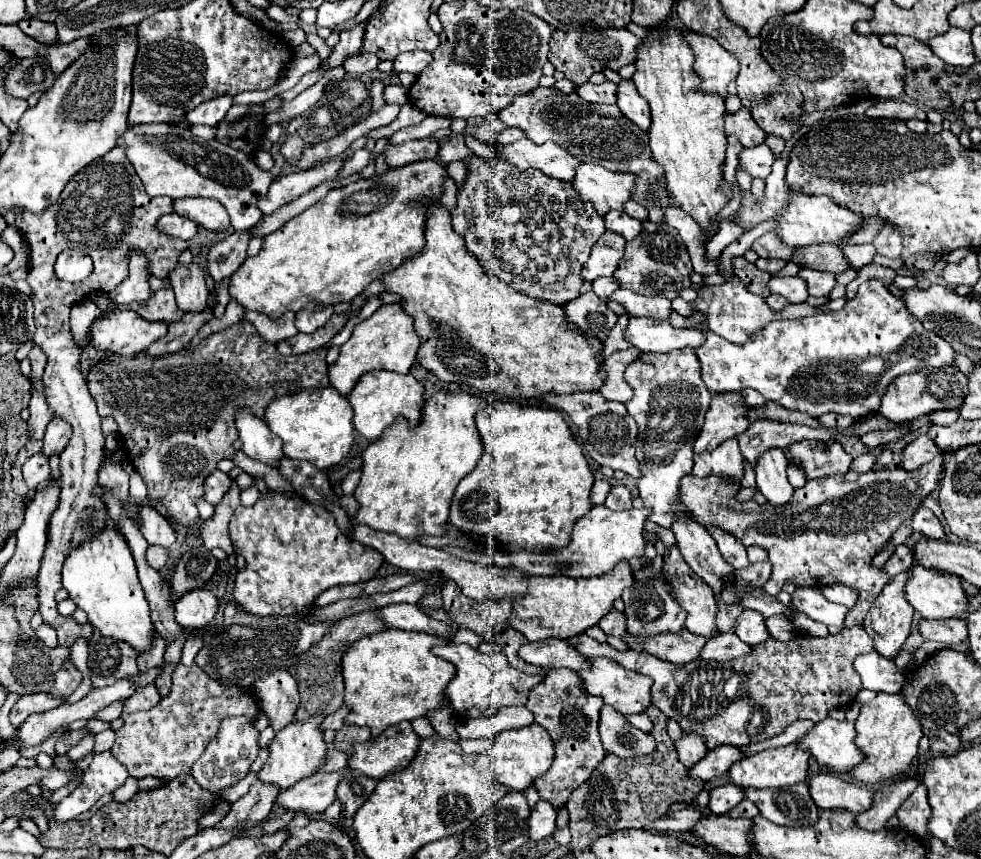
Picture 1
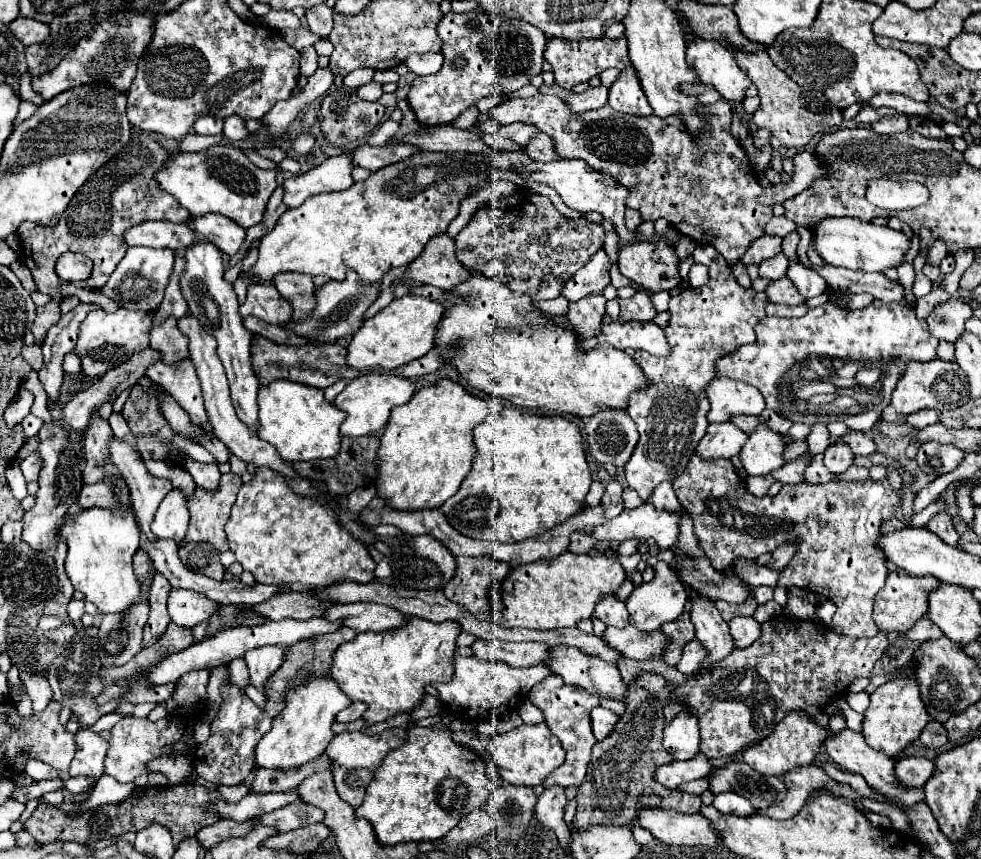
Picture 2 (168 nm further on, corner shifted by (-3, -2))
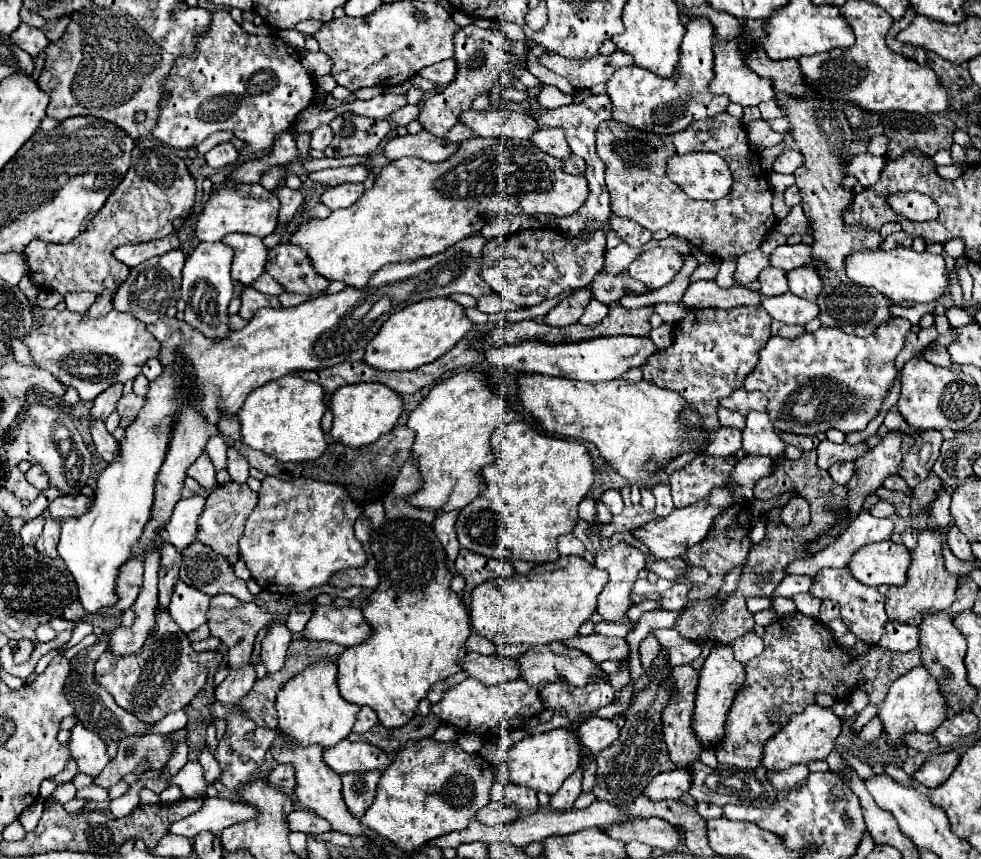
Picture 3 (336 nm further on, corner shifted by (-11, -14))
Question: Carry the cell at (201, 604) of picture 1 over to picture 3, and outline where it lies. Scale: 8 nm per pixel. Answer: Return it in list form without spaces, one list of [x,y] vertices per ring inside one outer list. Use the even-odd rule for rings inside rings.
[[[177,582],[177,588],[173,590],[169,614],[177,622],[177,626],[189,634],[197,630],[201,624],[207,622],[207,610],[209,610],[209,596],[187,586],[185,582]]]

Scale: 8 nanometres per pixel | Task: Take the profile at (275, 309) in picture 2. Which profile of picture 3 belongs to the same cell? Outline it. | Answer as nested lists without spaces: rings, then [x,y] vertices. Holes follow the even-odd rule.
[[[243,288],[243,294],[241,294],[241,310],[239,314],[245,318],[245,320],[251,320],[251,316],[255,316],[255,312],[263,306],[271,306],[271,308],[279,308],[279,300],[277,296],[269,296],[269,294],[261,294],[253,288]]]

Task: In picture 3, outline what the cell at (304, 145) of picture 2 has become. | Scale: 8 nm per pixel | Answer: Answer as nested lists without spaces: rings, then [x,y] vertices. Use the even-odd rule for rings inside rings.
[[[321,126],[321,128],[317,128],[313,134],[311,134],[311,144],[309,144],[309,148],[313,148],[313,150],[325,150],[327,146],[329,146],[329,142],[331,142],[331,128],[329,126]]]

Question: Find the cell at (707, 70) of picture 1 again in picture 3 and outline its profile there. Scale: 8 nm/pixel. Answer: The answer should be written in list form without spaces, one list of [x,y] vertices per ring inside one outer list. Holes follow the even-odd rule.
[[[747,20],[747,40],[737,40],[737,42],[727,42],[727,44],[715,44],[713,46],[715,64],[713,64],[713,80],[709,84],[709,92],[711,94],[715,94],[715,96],[725,94],[725,96],[729,96],[731,102],[741,104],[743,108],[745,106],[757,106],[757,104],[767,102],[767,100],[771,100],[775,96],[771,80],[761,78],[755,72],[751,72],[745,66],[745,62],[743,62],[743,58],[739,54],[739,50],[743,50],[745,44],[757,44],[763,38],[761,24],[763,24],[763,20]]]

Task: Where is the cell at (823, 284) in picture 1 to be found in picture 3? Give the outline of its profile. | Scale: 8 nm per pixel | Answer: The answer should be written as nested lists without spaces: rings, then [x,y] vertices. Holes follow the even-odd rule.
[[[797,268],[787,274],[789,280],[789,290],[795,296],[803,296],[809,302],[817,302],[817,296],[821,294],[821,276],[813,268]]]

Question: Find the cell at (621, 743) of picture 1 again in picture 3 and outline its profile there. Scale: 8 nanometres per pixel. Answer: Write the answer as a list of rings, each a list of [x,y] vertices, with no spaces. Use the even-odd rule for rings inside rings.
[[[587,718],[581,726],[579,726],[579,740],[583,742],[585,748],[589,748],[595,756],[597,752],[605,750],[609,744],[613,744],[619,736],[619,726],[613,720],[607,718]]]

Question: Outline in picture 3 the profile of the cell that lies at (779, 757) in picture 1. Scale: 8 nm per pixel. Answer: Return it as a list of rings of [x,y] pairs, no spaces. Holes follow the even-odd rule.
[[[813,704],[805,708],[805,712],[795,714],[789,724],[765,744],[765,752],[761,758],[761,766],[769,772],[781,772],[793,764],[809,764],[815,760],[825,760],[835,746],[835,738],[841,732],[841,720],[831,712],[831,708],[823,708]]]

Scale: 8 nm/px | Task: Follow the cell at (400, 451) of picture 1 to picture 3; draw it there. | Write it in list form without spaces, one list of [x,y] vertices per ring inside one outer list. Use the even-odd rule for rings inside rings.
[[[457,372],[433,386],[407,420],[409,430],[415,432],[411,458],[423,480],[421,488],[407,496],[407,502],[415,508],[435,512],[461,510],[473,502],[473,498],[485,488],[483,468],[495,460],[489,436],[515,418],[519,420],[521,416],[509,408],[504,395],[491,392],[481,372]]]

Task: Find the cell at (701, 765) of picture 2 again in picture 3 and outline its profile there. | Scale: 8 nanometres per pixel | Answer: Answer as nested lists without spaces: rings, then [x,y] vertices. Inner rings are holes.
[[[679,768],[679,770],[671,770],[671,772],[661,772],[653,778],[653,782],[643,790],[645,796],[649,796],[651,800],[681,800],[683,794],[689,792],[689,784],[691,784],[691,776],[689,770]]]

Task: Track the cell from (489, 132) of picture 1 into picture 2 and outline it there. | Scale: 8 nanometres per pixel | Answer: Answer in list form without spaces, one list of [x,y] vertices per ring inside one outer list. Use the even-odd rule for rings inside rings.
[[[509,124],[509,126],[501,126],[499,134],[503,138],[509,138],[513,142],[517,142],[519,146],[525,146],[539,130],[533,124]]]

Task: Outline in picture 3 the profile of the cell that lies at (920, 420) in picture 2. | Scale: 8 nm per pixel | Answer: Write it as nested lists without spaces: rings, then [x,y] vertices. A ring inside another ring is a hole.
[[[895,406],[889,408],[883,424],[885,424],[889,430],[897,430],[897,432],[901,432],[901,434],[917,434],[917,432],[919,432],[919,430],[913,430],[913,428],[907,426],[907,422],[903,420],[903,416],[899,414],[899,410],[897,410]]]

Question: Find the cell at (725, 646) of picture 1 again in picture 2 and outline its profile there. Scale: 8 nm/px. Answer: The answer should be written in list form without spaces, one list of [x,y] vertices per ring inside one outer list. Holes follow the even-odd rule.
[[[693,638],[691,642],[687,642],[683,646],[683,658],[681,658],[677,670],[683,674],[693,674],[699,670],[701,660],[705,660],[705,648],[701,648],[701,644],[697,644],[697,640]]]

